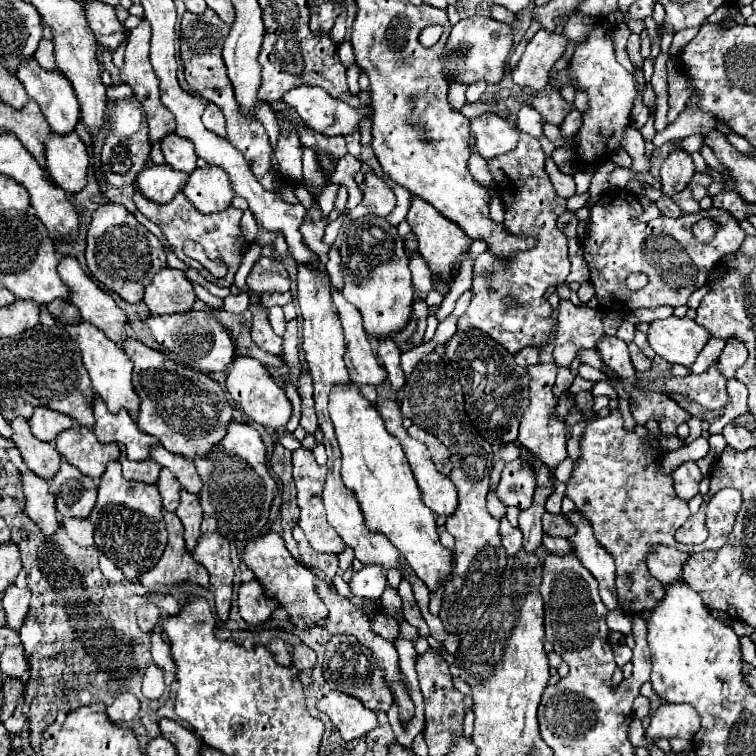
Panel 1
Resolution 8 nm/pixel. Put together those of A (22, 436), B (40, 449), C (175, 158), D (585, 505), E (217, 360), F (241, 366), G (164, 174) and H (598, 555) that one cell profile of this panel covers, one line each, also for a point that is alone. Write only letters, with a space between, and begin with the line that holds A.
A B
C
D
E
F
G
H

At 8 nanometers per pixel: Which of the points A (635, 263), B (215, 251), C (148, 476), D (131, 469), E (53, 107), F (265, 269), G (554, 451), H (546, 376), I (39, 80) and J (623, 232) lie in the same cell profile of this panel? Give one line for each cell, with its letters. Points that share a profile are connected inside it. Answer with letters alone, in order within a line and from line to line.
A J
B
C D
E I
F
G H

